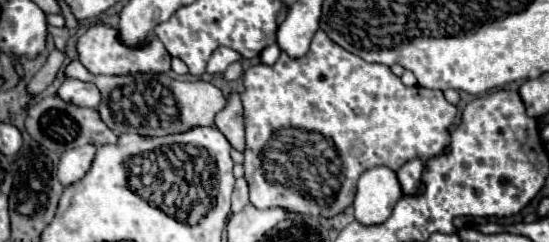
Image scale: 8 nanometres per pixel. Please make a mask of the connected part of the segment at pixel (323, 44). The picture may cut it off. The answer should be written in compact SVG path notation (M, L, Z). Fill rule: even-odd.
M322 29L316 31L312 45L308 49L308 53L300 59L290 59L286 53L280 55L280 59L274 65L252 65L246 73L244 73L244 93L242 93L242 105L244 105L244 127L246 127L246 149L244 149L244 179L248 181L250 187L250 203L258 209L266 209L266 207L282 207L286 211L288 217L296 217L296 215L310 215L310 217L318 217L318 219L332 219L338 217L340 213L344 213L346 207L352 205L354 201L354 193L356 193L356 183L358 177L378 165L384 165L392 171L398 171L406 161L410 159L420 159L422 163L430 161L434 155L442 155L442 151L446 151L446 147L450 145L450 127L456 121L456 107L450 105L444 99L442 91L436 89L424 89L424 87L406 87L400 77L396 77L392 73L390 67L380 65L380 63L366 63L364 59L358 59L358 55L342 49L340 45L336 45ZM308 133L314 135L314 139L302 139Z

